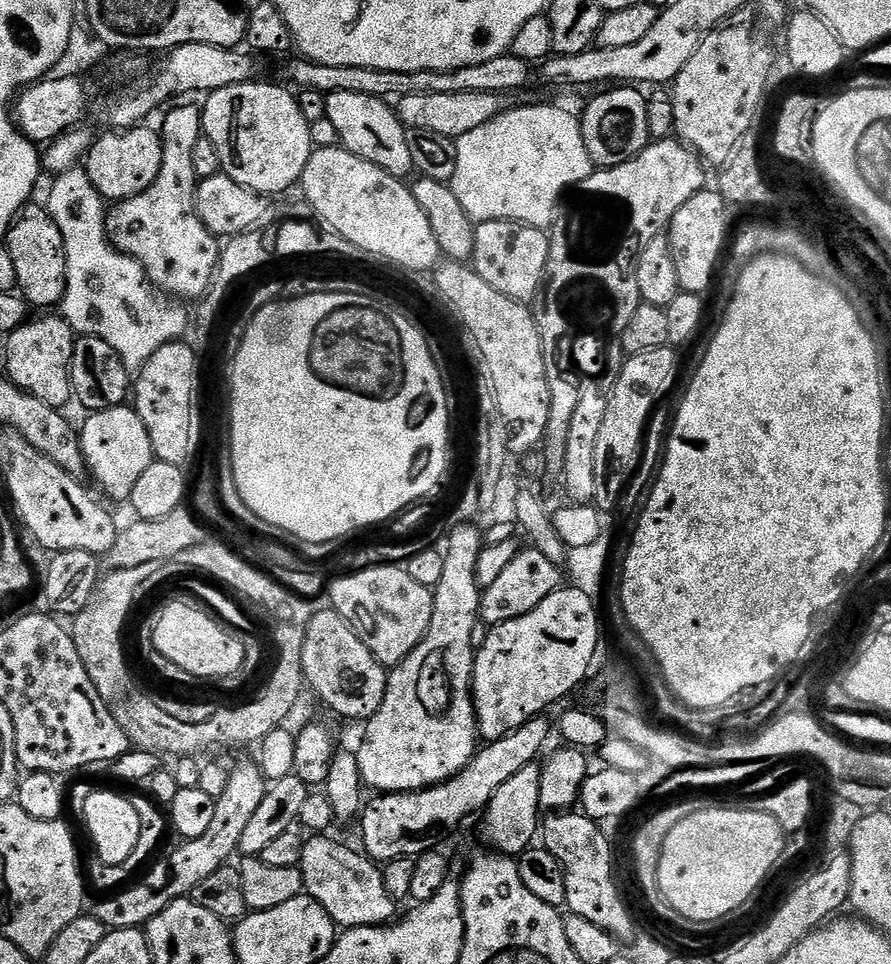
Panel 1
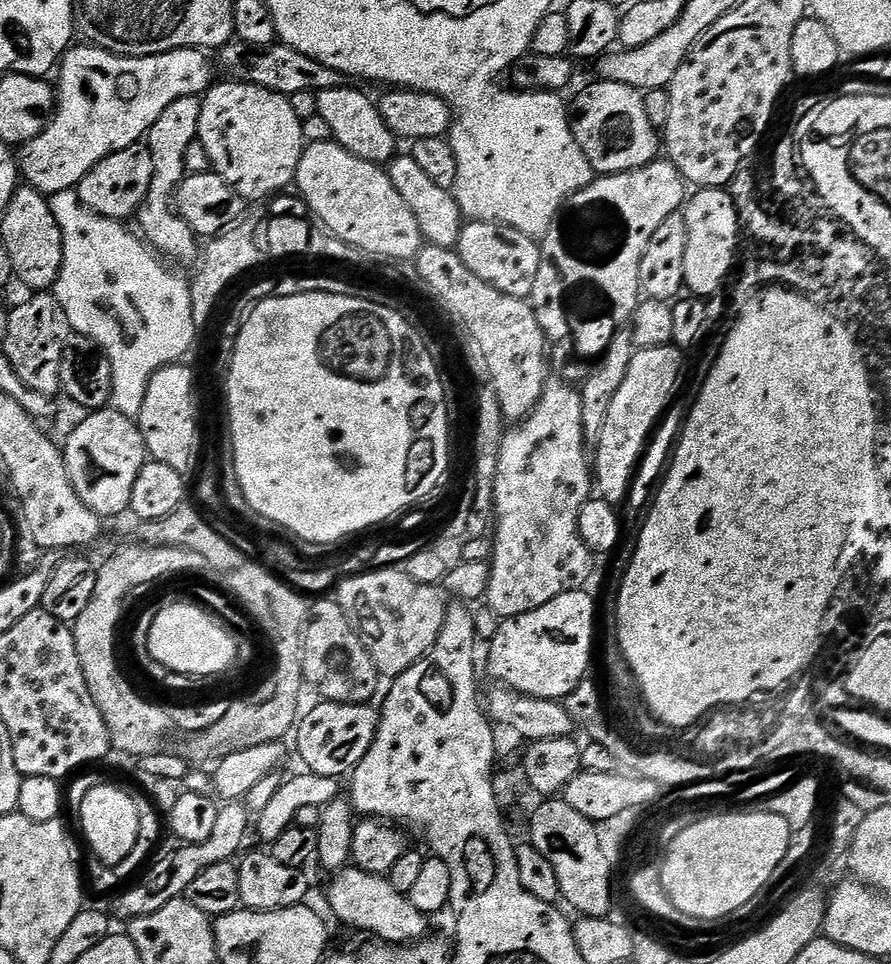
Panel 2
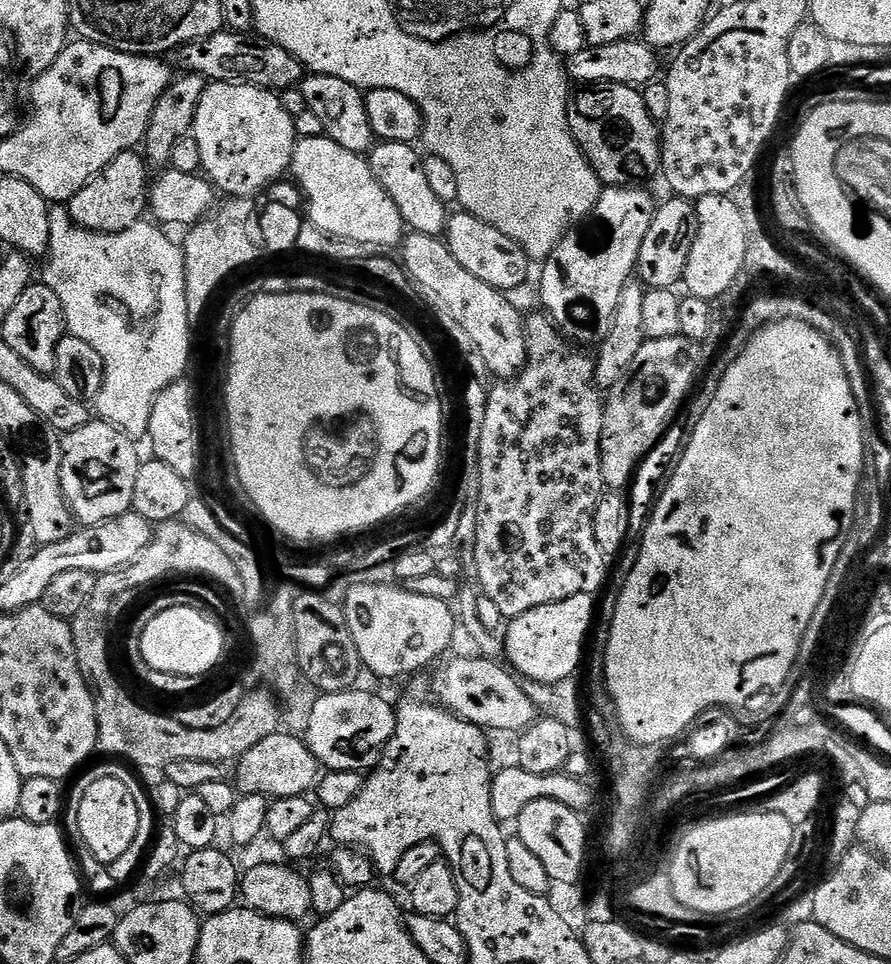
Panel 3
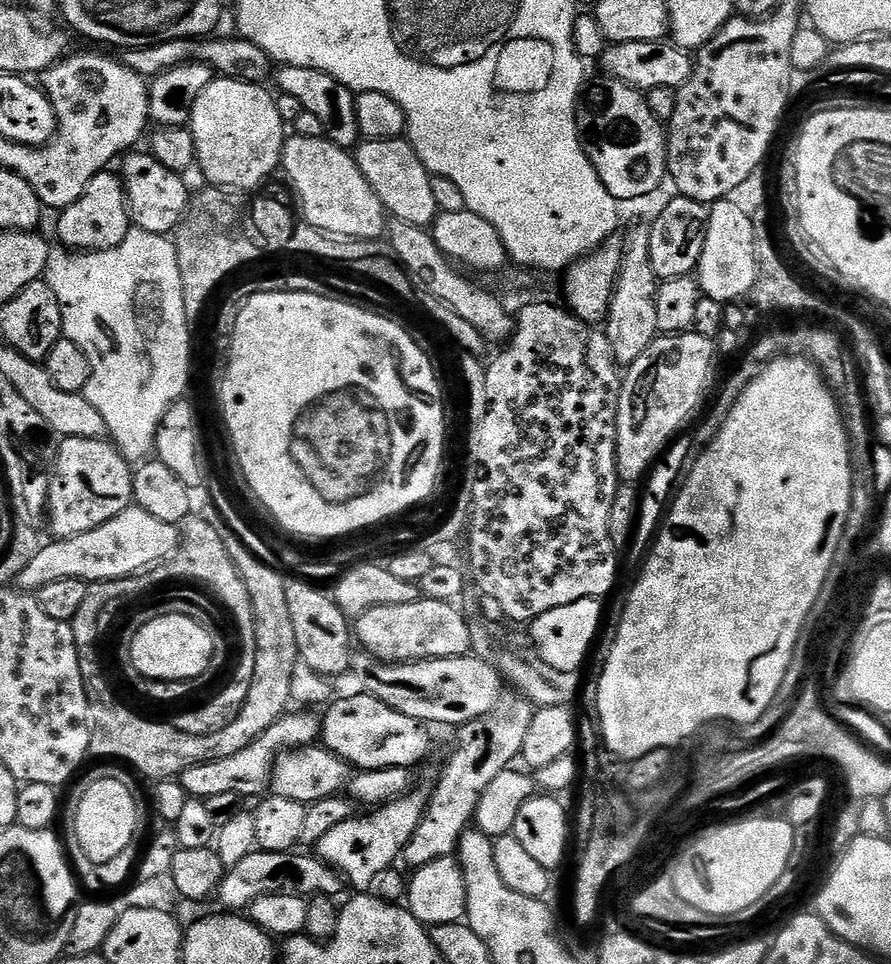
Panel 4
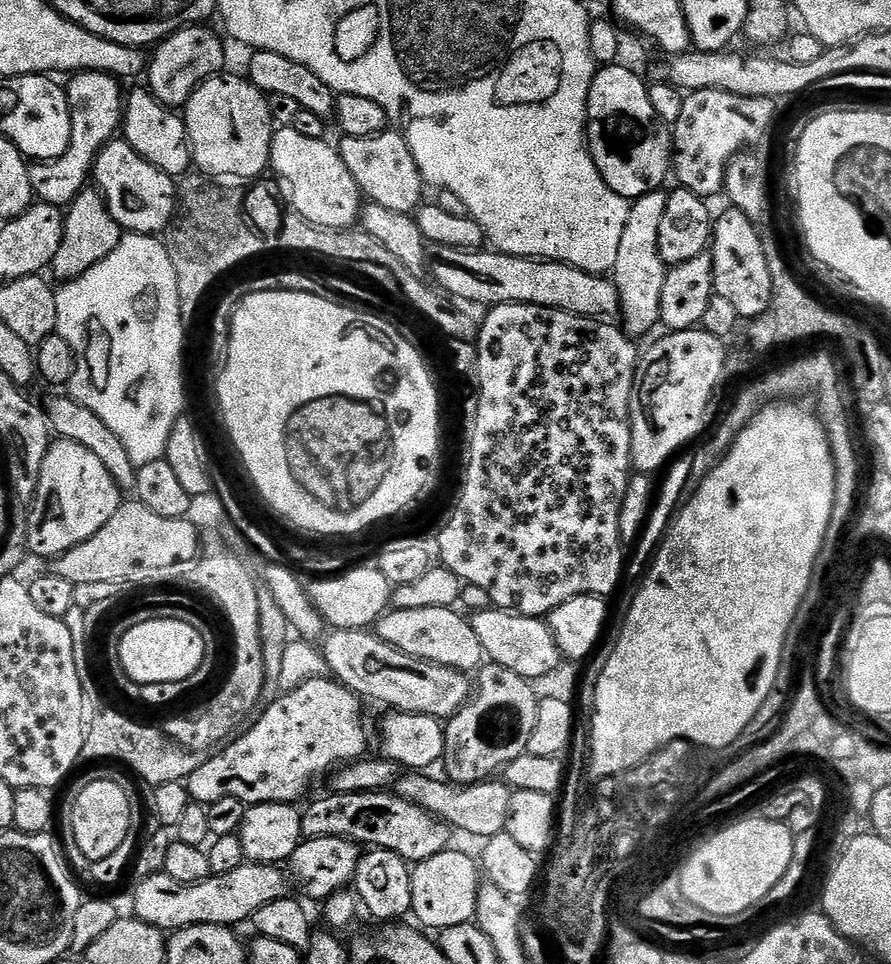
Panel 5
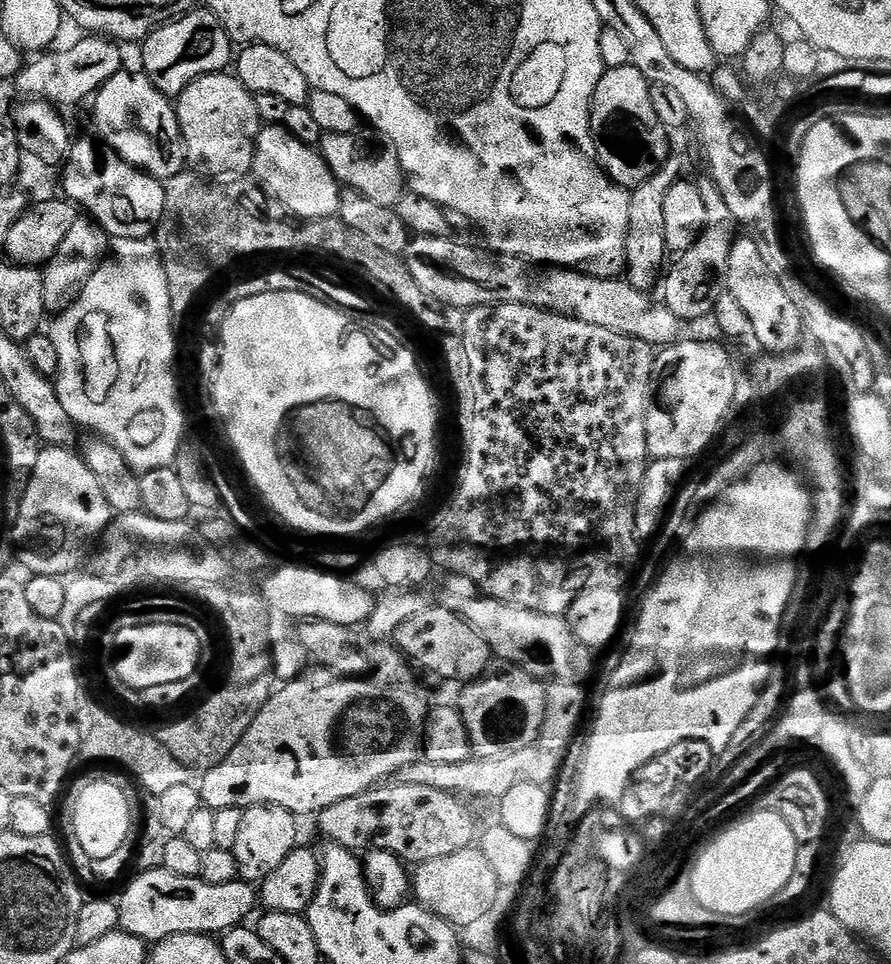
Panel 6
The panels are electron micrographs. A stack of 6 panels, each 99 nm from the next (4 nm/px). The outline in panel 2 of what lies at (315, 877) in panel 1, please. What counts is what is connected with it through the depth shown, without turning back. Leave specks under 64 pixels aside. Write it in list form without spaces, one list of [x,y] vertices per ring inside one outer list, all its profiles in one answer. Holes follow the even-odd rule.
[[[345,866],[331,877],[328,884],[328,908],[344,924],[350,924],[354,928],[362,928],[369,932],[369,937],[385,944],[403,946],[414,944],[417,940],[425,939],[429,935],[429,917],[422,910],[414,910],[414,906],[408,901],[407,895],[398,890],[388,880],[387,876],[375,876],[355,866]]]

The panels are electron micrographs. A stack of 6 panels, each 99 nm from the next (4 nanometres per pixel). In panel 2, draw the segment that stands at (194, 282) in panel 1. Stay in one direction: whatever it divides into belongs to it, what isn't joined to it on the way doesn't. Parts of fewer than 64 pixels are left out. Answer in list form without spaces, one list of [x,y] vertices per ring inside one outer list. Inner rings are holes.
[[[201,97],[178,98],[178,102],[166,106],[162,118],[158,118],[158,122],[154,122],[154,126],[146,137],[148,149],[154,158],[154,178],[144,205],[140,207],[138,213],[141,228],[139,231],[142,233],[143,239],[164,258],[173,256],[176,260],[188,260],[196,252],[198,237],[192,231],[192,227],[176,211],[174,197],[177,186],[183,182],[186,175],[184,170],[186,150],[190,150],[190,142],[198,139],[200,134],[201,114]]]

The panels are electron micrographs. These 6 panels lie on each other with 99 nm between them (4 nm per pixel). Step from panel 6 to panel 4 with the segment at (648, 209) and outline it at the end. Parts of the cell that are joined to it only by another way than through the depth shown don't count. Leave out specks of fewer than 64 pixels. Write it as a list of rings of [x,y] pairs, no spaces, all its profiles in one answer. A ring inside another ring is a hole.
[[[636,228],[628,237],[623,237],[624,253],[620,272],[616,275],[616,289],[602,327],[610,342],[612,357],[617,365],[627,366],[638,362],[658,335],[658,313],[656,311],[656,290],[658,281],[654,266],[650,266],[650,238],[648,228]]]

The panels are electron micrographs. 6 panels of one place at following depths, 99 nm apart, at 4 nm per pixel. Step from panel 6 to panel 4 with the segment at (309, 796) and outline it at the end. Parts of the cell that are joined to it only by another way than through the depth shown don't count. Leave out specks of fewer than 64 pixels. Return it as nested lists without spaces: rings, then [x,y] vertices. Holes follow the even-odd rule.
[[[292,710],[283,715],[280,720],[274,722],[268,730],[266,730],[252,745],[246,746],[244,750],[233,754],[228,758],[222,758],[221,761],[210,761],[205,764],[192,765],[179,776],[179,782],[189,797],[199,798],[203,801],[208,800],[214,794],[230,794],[231,792],[238,797],[247,798],[247,796],[259,797],[261,793],[269,787],[272,778],[273,764],[276,757],[281,752],[286,752],[289,749],[303,749],[308,745],[315,745],[322,736],[322,720],[319,715],[315,716],[315,711],[312,710]]]

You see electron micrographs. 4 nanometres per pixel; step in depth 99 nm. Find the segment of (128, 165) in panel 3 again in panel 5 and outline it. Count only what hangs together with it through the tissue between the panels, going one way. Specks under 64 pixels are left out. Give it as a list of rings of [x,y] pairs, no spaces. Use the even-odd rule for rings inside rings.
[[[85,187],[72,199],[64,212],[64,233],[62,234],[62,246],[58,246],[58,254],[54,254],[50,265],[50,272],[57,276],[57,281],[67,282],[86,274],[90,266],[102,262],[114,246],[118,246],[122,229],[118,222],[110,214],[104,197],[95,187]]]

